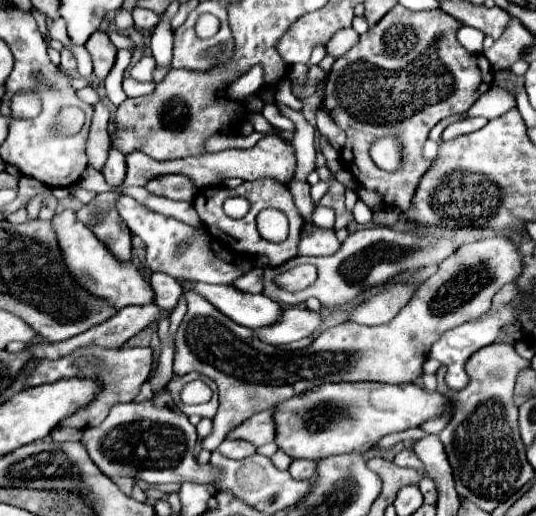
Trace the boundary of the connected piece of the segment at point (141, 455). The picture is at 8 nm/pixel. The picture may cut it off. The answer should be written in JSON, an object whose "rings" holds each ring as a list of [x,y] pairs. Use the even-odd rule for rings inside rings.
{"rings":[[[168,387],[158,389],[152,399],[142,403],[116,403],[100,427],[86,429],[82,435],[82,443],[86,445],[90,459],[102,473],[106,473],[106,477],[142,479],[152,487],[184,481],[212,483],[216,479],[216,469],[196,463],[196,439],[196,427],[176,407]]]}

